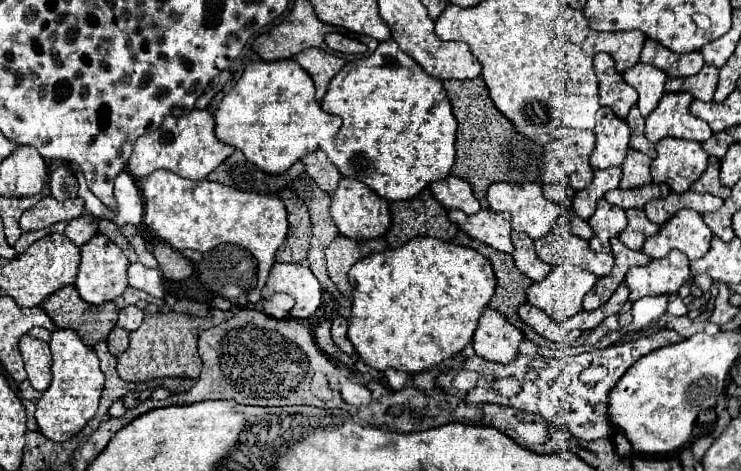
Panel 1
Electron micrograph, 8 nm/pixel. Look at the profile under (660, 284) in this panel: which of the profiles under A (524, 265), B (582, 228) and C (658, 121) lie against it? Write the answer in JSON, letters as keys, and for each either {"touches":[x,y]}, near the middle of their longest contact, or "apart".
{"A":"apart","B":"apart","C":"apart"}

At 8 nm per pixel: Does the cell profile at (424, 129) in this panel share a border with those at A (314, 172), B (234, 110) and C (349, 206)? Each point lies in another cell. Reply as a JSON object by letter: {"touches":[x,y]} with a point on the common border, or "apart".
{"A":{"touches":[330,161]},"B":{"touches":[334,115]},"C":{"touches":[368,187]}}

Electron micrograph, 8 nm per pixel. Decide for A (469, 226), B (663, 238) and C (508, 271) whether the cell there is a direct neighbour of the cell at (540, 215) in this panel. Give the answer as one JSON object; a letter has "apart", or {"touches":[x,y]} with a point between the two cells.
{"A":{"touches":[504,211]},"B":"apart","C":"apart"}

